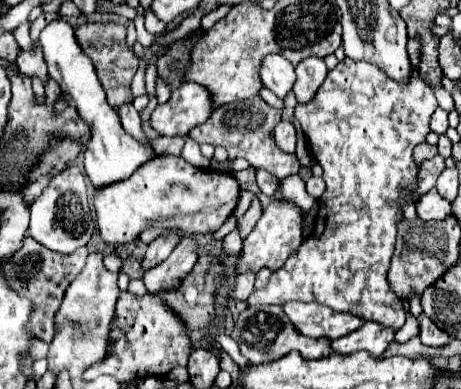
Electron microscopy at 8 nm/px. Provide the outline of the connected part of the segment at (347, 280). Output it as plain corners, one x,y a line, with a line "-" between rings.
344,58
342,62
338,62
338,66
334,70
328,72
324,84
320,86
320,90
316,92
316,96
312,98
312,102
308,104
296,104
294,108
294,118
300,122
302,126
302,132
310,144
310,150
312,150
312,156
314,160
322,166
324,174
324,182
326,182
326,190
322,194
322,198
318,200
318,213
314,222
314,234
302,242
300,250
288,258
288,262
276,270
268,282
266,288
262,290
256,290
248,300
246,304
248,306
258,306
258,304
284,304
284,302
290,302
290,300
300,300
300,302
318,302
318,304
324,304
324,306
330,306
332,310
338,310
338,312
350,312
350,314
356,314
364,320
374,320
374,322
380,322
384,326
390,326
390,328
402,328
404,320
406,320
406,312
404,312
404,306
400,302
400,298
392,292
388,280
386,280
386,270
390,266
390,258
392,258
392,252
394,252
394,244
396,244
396,236
398,236
398,224
404,220
404,214
402,214
402,206
404,204
416,204
420,200
420,194
416,194
416,186
418,186
418,164
414,162
412,158
412,150
422,144
430,132
430,116
434,114
434,110
438,108
438,102
434,98
434,92
426,86
426,82
420,82
420,76
416,74
412,78
410,84
402,86
402,84
396,84
394,80
390,80
384,72
380,72
380,68
376,68
374,64
370,62
364,62
364,60
350,60
350,58

